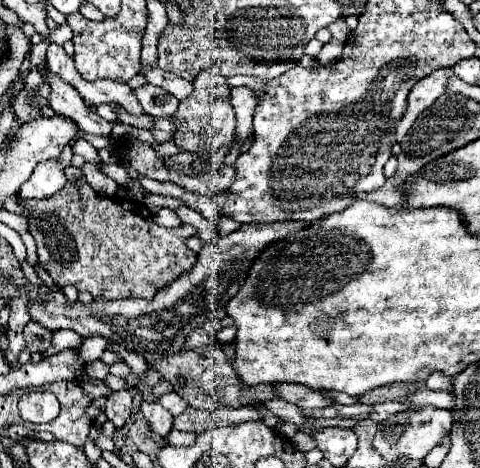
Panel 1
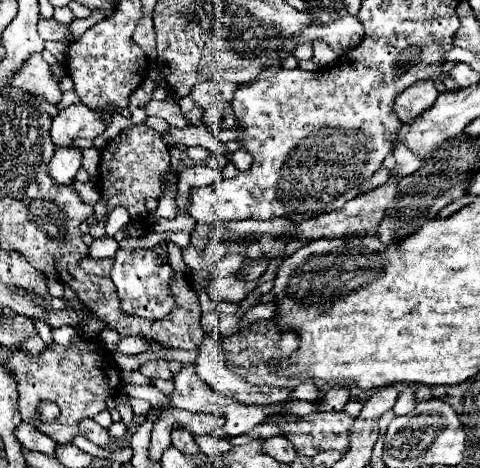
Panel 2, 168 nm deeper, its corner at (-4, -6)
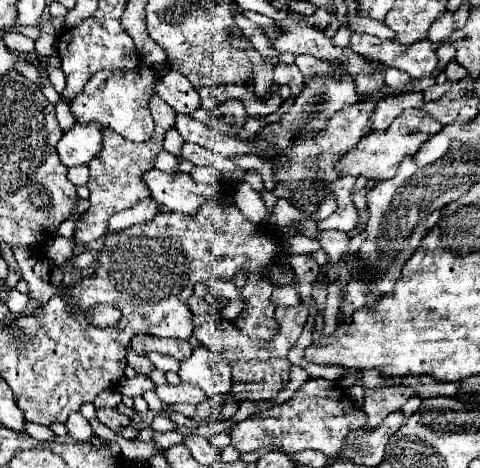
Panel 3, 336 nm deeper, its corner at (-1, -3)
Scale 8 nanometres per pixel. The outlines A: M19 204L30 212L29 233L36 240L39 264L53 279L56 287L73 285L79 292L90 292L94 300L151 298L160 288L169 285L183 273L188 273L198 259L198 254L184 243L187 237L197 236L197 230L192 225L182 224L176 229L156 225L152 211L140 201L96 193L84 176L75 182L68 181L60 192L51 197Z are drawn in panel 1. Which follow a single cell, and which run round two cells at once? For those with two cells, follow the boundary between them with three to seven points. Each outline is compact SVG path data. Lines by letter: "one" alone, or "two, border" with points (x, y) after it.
A: one

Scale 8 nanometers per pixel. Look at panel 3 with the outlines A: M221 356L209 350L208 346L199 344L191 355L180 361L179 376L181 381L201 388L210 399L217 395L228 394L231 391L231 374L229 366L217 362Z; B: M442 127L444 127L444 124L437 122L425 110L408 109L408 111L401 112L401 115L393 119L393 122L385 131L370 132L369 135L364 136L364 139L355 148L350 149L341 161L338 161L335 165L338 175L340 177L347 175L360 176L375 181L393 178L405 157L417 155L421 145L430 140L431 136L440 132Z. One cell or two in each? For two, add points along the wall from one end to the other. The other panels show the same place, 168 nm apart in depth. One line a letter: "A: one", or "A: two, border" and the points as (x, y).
A: one
B: one

